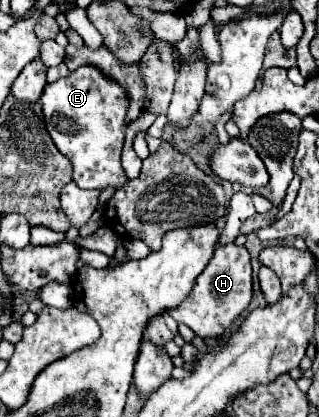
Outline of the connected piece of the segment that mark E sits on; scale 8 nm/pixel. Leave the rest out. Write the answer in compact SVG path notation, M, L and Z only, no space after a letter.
M80 66L70 76L60 78L54 84L46 84L40 102L42 102L42 114L44 114L48 134L52 136L56 148L74 166L74 182L80 188L106 188L106 186L122 188L128 180L124 176L124 170L122 170L122 164L120 164L120 152L122 152L124 134L126 134L124 116L126 116L126 108L128 108L124 90L116 82L110 82L98 68Z

